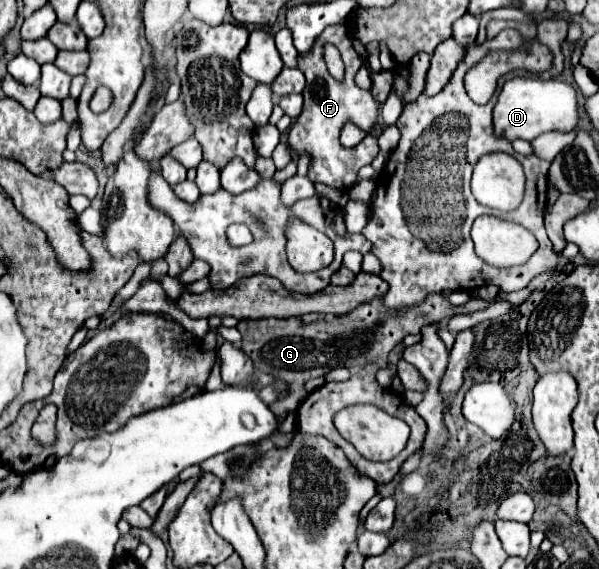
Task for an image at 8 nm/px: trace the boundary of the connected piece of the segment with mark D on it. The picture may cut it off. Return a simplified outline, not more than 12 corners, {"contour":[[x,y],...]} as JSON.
{"contour":[[513,77],[493,109],[513,143],[577,127],[575,89]]}

